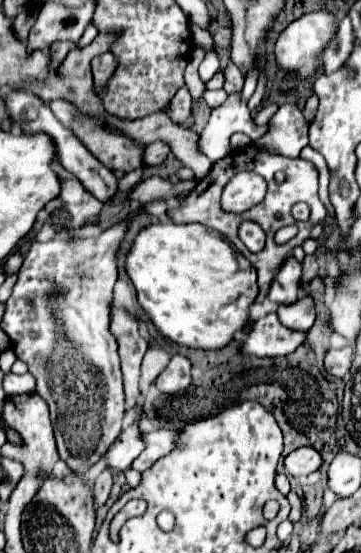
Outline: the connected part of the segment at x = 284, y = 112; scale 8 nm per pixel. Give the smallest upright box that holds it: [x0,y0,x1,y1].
[252,103,308,157]

